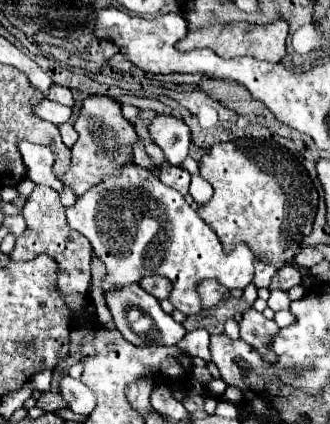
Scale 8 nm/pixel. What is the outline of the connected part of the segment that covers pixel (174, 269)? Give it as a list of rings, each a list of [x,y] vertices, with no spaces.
[[[124,165],[120,171],[120,177],[112,177],[108,181],[102,181],[100,185],[92,187],[84,197],[80,197],[74,207],[66,209],[68,225],[88,237],[96,257],[104,263],[104,277],[100,279],[100,289],[114,291],[124,285],[138,283],[142,277],[148,275],[162,275],[172,281],[172,293],[170,303],[174,309],[182,311],[184,315],[197,315],[202,310],[198,294],[198,285],[204,279],[216,279],[226,289],[244,289],[252,281],[254,273],[254,257],[248,251],[246,245],[238,245],[232,253],[222,253],[220,239],[216,233],[200,219],[200,215],[184,201],[184,197],[174,191],[172,187],[164,185],[154,173],[148,173],[140,169],[138,165]]]

